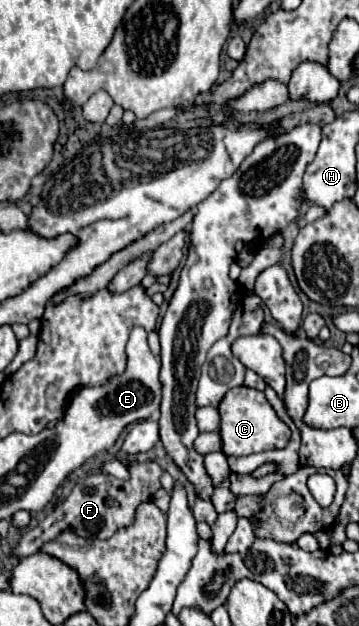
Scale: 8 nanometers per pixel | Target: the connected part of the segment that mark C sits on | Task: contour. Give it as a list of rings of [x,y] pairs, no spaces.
[[[249,386],[231,388],[219,404],[219,414],[221,414],[219,434],[223,440],[223,452],[227,456],[249,456],[255,452],[277,450],[285,448],[285,444],[289,444],[291,440],[291,430],[273,412],[273,406],[265,400],[265,394]]]

